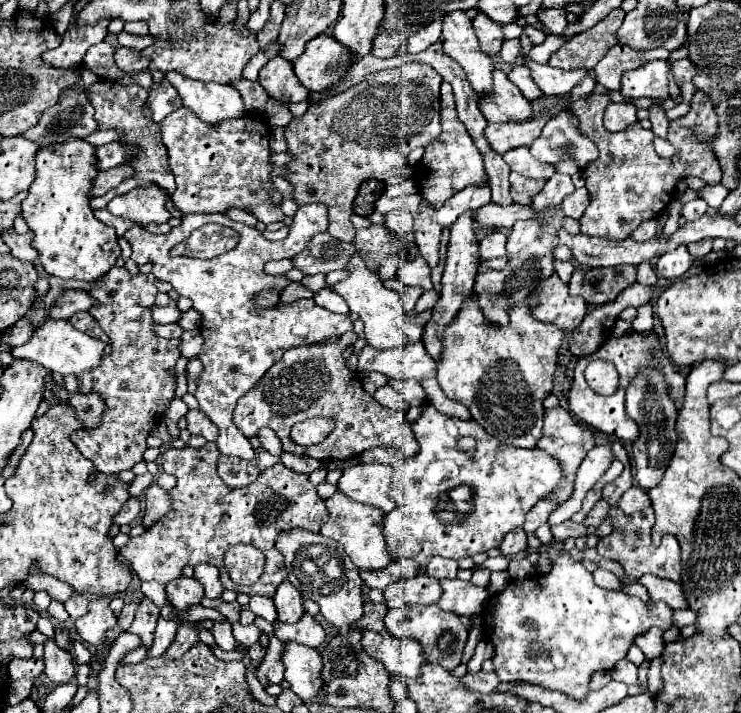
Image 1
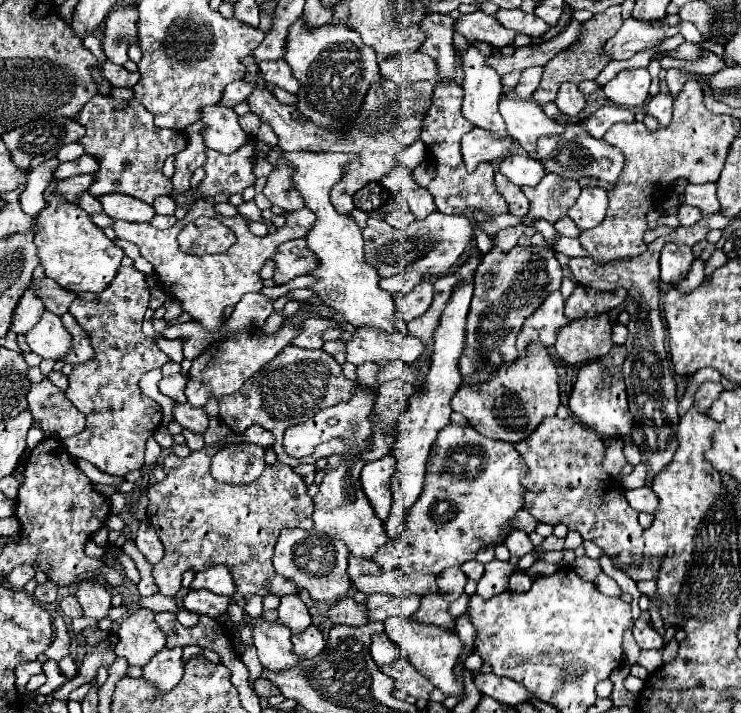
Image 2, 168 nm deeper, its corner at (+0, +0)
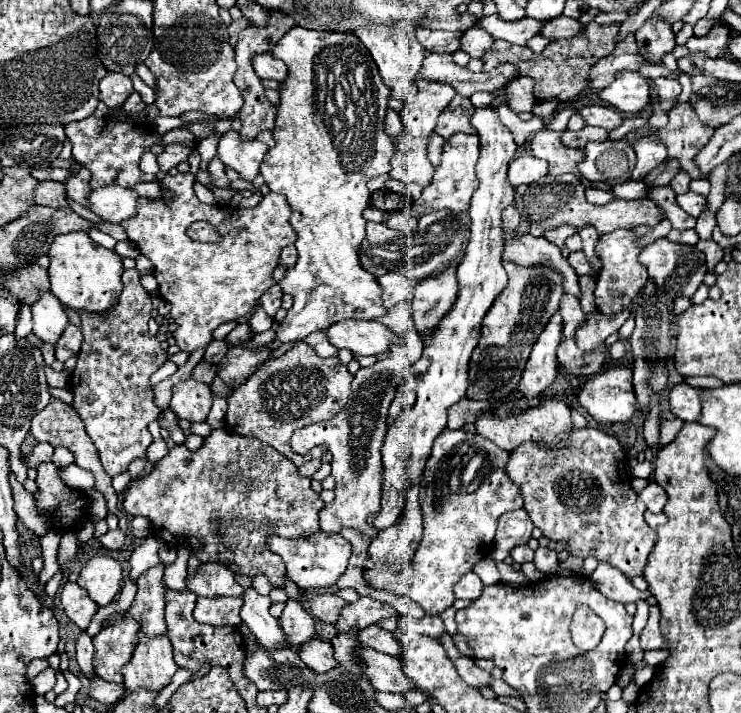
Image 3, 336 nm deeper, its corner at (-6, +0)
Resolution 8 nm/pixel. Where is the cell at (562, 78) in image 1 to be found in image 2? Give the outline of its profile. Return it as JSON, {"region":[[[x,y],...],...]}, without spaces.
{"region":[[[572,83],[560,85],[558,97],[556,97],[554,103],[556,103],[556,107],[558,107],[564,115],[568,115],[568,117],[578,117],[580,111],[586,107],[584,95],[582,95],[580,89],[578,89],[576,85],[572,85]]]}

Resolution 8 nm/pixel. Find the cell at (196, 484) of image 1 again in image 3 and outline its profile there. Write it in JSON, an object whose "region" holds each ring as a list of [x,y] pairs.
{"region":[[[224,427],[214,429],[198,451],[188,451],[184,445],[172,447],[168,455],[154,465],[152,473],[136,481],[132,479],[128,489],[124,491],[124,511],[130,513],[132,517],[136,515],[146,517],[152,525],[152,533],[158,535],[162,541],[166,541],[170,547],[176,547],[178,543],[184,541],[194,549],[198,547],[198,539],[204,539],[202,549],[192,551],[192,555],[196,555],[202,563],[220,561],[232,567],[236,573],[248,577],[264,573],[270,579],[272,587],[282,587],[286,571],[282,561],[278,561],[278,555],[268,551],[266,537],[270,533],[276,533],[286,535],[290,539],[298,539],[318,533],[320,531],[318,513],[322,507],[324,503],[318,497],[318,493],[312,491],[310,479],[302,477],[290,459],[282,457],[270,445],[264,445],[260,455],[254,457],[252,439],[234,435]]]}

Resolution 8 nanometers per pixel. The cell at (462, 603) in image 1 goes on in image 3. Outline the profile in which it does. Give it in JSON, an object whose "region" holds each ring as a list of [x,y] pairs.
{"region":[[[426,615],[426,617],[422,617],[422,619],[412,619],[412,617],[402,617],[400,621],[398,621],[398,627],[396,627],[396,631],[394,631],[394,635],[396,633],[404,633],[404,631],[412,631],[412,633],[420,633],[420,635],[428,635],[428,637],[440,637],[446,629],[444,629],[444,625],[442,625],[442,621],[440,621],[440,617],[430,617],[430,615]]]}

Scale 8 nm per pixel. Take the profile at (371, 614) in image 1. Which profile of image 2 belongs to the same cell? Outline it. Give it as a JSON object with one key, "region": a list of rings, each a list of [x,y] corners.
{"region":[[[344,597],[338,601],[338,605],[330,607],[328,619],[334,625],[348,625],[348,627],[360,627],[366,621],[370,621],[366,613],[366,605],[356,603],[352,597]]]}

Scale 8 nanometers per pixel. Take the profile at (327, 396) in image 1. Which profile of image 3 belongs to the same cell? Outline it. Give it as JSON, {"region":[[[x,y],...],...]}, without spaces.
{"region":[[[298,341],[282,357],[268,359],[244,385],[234,389],[234,393],[228,397],[228,413],[224,421],[232,433],[260,439],[300,467],[310,459],[322,457],[322,453],[328,449],[326,445],[316,445],[308,453],[298,455],[290,447],[292,433],[300,427],[326,421],[340,413],[348,403],[350,383],[352,375],[348,373],[346,365],[342,365],[336,357],[322,359],[308,343]]]}

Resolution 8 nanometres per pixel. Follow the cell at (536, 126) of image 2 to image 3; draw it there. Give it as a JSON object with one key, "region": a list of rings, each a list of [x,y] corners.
{"region":[[[546,129],[534,133],[534,137],[530,141],[532,155],[548,161],[548,165],[550,165],[548,173],[550,175],[572,173],[578,179],[582,179],[580,171],[578,171],[578,163],[582,161],[584,153],[580,149],[564,147],[560,141],[560,135],[562,135],[560,131],[546,131]]]}

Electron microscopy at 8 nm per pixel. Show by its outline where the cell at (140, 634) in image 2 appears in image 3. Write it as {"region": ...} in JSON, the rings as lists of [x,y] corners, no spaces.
{"region":[[[138,633],[138,649],[126,667],[122,667],[124,687],[134,691],[138,687],[148,691],[164,689],[172,675],[176,673],[178,665],[172,657],[172,645],[166,637],[150,639],[144,633]]]}

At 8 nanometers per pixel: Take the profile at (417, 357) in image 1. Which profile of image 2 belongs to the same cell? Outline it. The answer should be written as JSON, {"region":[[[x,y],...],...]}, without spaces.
{"region":[[[356,329],[352,339],[346,343],[346,361],[354,365],[362,363],[390,363],[402,359],[412,363],[424,355],[424,343],[418,337],[402,333],[380,333],[376,329]]]}

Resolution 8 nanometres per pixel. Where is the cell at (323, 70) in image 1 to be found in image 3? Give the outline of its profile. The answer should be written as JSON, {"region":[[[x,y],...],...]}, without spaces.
{"region":[[[292,27],[276,45],[274,49],[270,51],[272,57],[280,59],[286,63],[288,67],[288,77],[284,79],[284,83],[280,85],[280,103],[278,103],[278,113],[276,113],[276,129],[274,129],[274,139],[276,139],[276,147],[272,147],[268,153],[266,153],[266,163],[262,165],[260,173],[266,181],[266,185],[270,187],[270,191],[274,193],[280,193],[286,197],[288,205],[292,207],[292,217],[290,217],[290,223],[292,227],[296,229],[298,233],[298,241],[296,241],[296,249],[298,249],[298,263],[294,267],[288,269],[286,277],[278,283],[282,287],[284,293],[290,293],[294,297],[294,307],[288,311],[288,315],[284,317],[284,321],[278,325],[276,329],[276,339],[264,347],[268,347],[270,351],[278,349],[280,345],[284,343],[294,343],[294,341],[300,341],[304,337],[308,337],[310,333],[314,331],[320,331],[320,329],[328,329],[330,325],[338,323],[338,321],[344,321],[344,319],[374,319],[374,317],[380,317],[386,313],[386,309],[382,307],[382,289],[376,281],[374,275],[370,275],[368,271],[364,271],[360,267],[360,261],[358,261],[358,245],[362,243],[362,239],[366,237],[366,219],[362,217],[362,211],[368,207],[368,201],[370,201],[370,191],[366,187],[366,183],[378,175],[386,175],[390,171],[390,159],[394,155],[394,143],[392,143],[392,137],[388,133],[384,133],[384,121],[386,121],[386,111],[388,111],[388,99],[390,99],[390,89],[382,83],[382,77],[370,57],[370,53],[364,49],[364,45],[360,43],[360,39],[354,35],[354,33],[334,33],[334,31],[310,31],[310,29],[302,29],[302,27]]]}

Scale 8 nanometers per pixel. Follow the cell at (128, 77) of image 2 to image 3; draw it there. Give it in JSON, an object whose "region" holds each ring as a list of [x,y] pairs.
{"region":[[[106,73],[106,77],[100,81],[100,95],[98,99],[106,107],[118,107],[126,101],[126,97],[132,93],[132,81],[130,77],[122,73]]]}

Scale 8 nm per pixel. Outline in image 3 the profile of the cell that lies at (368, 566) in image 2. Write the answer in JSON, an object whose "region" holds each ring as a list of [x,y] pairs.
{"region":[[[340,529],[340,535],[352,545],[352,555],[350,555],[350,565],[362,567],[368,559],[368,537],[364,533],[358,533],[356,529]]]}

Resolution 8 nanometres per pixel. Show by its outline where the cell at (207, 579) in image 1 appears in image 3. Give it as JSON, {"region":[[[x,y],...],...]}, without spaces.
{"region":[[[200,563],[194,575],[186,577],[186,589],[200,597],[242,597],[234,571],[222,563]]]}

